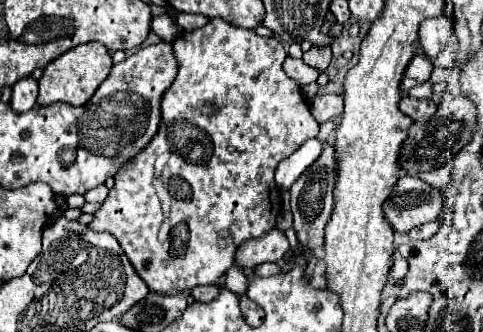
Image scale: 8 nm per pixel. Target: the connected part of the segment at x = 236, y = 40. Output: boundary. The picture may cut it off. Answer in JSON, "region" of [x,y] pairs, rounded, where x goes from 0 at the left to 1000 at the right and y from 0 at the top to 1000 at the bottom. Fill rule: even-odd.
{"region":[[[435,54],[431,78],[406,84],[398,96],[373,96],[369,114],[356,133],[356,151],[364,163],[369,223],[364,223],[356,259],[335,283],[327,398],[319,404],[315,428],[298,452],[290,452],[277,476],[269,476],[265,488],[257,488],[257,500],[248,500],[248,512],[236,524],[236,560],[224,578],[219,602],[211,608],[207,633],[195,645],[195,669],[186,675],[186,687],[199,693],[199,699],[224,699],[224,705],[240,711],[240,723],[248,729],[253,753],[261,759],[261,771],[273,789],[277,813],[286,819],[286,831],[302,849],[302,861],[315,880],[327,880],[327,886],[393,880],[398,867],[406,867],[414,855],[443,855],[447,837],[455,837],[460,825],[468,825],[468,813],[484,795],[484,759],[489,759],[489,747],[505,723],[526,717],[526,711],[542,711],[555,693],[563,693],[571,681],[571,651],[580,639],[580,572],[576,572],[576,560],[567,548],[567,512],[571,512],[571,500],[576,500],[580,482],[588,482],[592,470],[600,470],[638,416],[650,416],[658,404],[658,367],[642,343],[642,313],[638,313],[634,289],[625,283],[621,259],[609,241],[600,241],[588,223],[588,211],[584,211],[588,175],[596,163],[592,163],[588,139],[567,108],[542,114],[526,90],[480,78],[476,66],[468,66],[460,54]],[[344,458],[352,464],[352,476],[340,494],[331,542],[327,542],[327,530],[319,518],[319,488],[323,488],[327,470],[335,470]]]}

